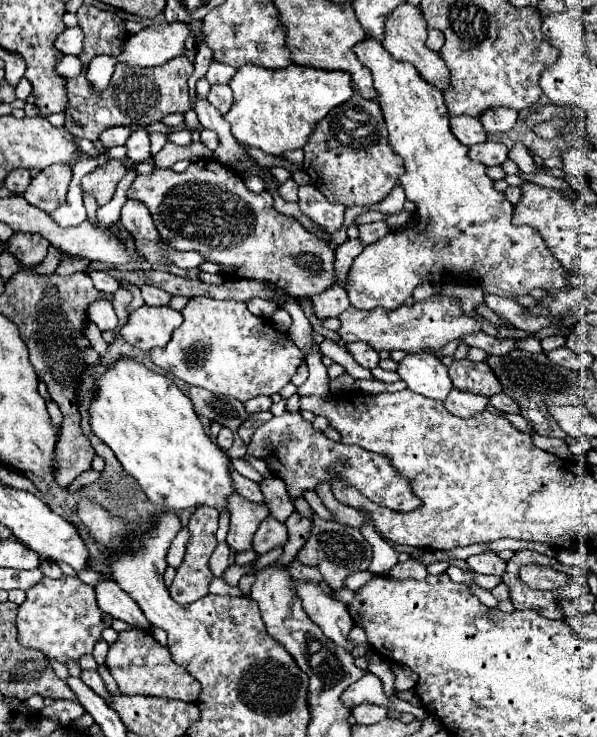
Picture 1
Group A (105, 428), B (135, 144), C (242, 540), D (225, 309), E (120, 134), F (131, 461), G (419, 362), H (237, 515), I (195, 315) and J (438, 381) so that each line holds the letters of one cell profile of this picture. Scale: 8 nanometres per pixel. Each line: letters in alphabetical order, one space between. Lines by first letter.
A F
B
C H
D I
E
G J

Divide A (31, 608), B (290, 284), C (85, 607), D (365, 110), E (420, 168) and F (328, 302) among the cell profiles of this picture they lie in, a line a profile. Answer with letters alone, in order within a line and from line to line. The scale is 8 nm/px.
A C
B
D
E
F

